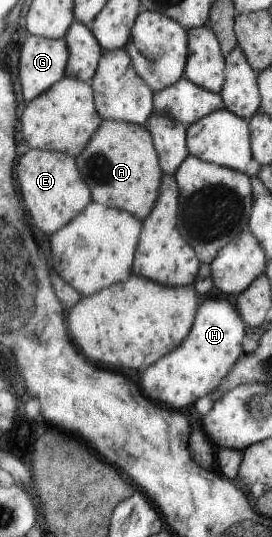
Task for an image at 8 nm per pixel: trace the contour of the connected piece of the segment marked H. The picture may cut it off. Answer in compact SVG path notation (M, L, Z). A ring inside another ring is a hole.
M226 299L203 300L201 308L198 309L197 320L194 321L192 331L185 337L184 343L141 373L140 385L145 390L146 397L154 397L154 401L158 401L160 405L166 405L168 409L186 409L197 399L214 391L229 375L236 359L242 355L244 331L246 329L244 329L244 323L242 323L238 311Z

